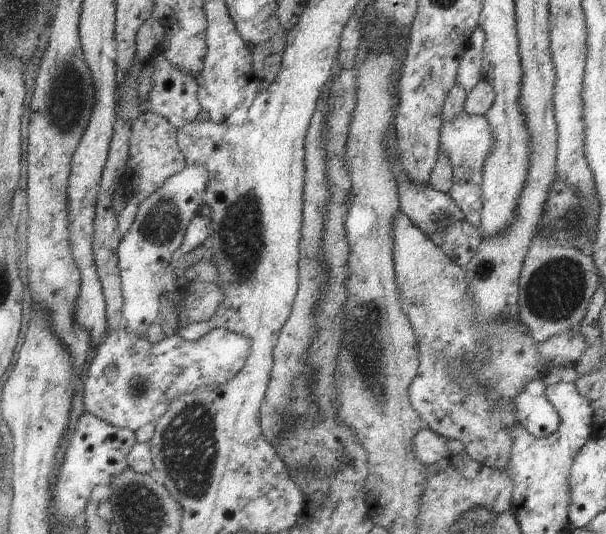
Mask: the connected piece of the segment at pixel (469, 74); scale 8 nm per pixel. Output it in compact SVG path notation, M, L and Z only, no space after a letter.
M478 27L468 44L468 50L461 60L459 68L458 84L462 85L468 92L472 92L478 83L484 80L483 69L483 50L486 42L484 29Z

